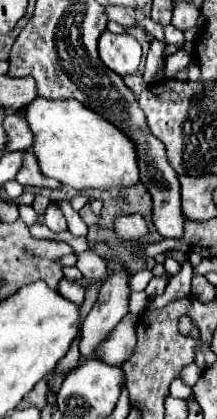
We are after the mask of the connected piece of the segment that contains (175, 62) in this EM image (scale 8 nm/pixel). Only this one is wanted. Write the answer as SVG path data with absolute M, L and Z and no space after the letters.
M177 52L177 54L167 58L167 62L165 62L165 76L167 78L175 78L175 74L181 68L185 68L185 66L189 66L189 54L187 52Z

